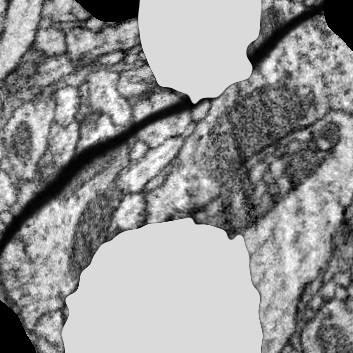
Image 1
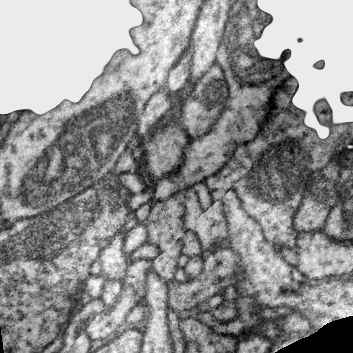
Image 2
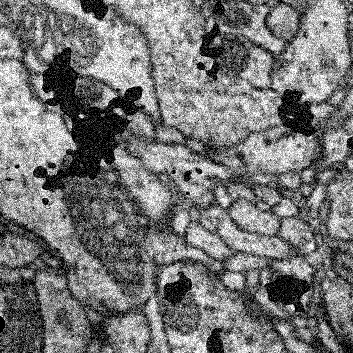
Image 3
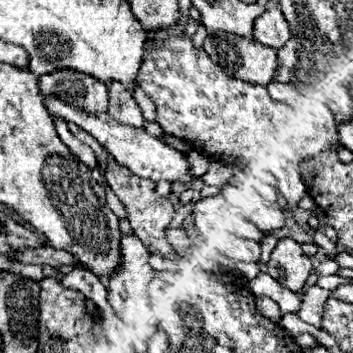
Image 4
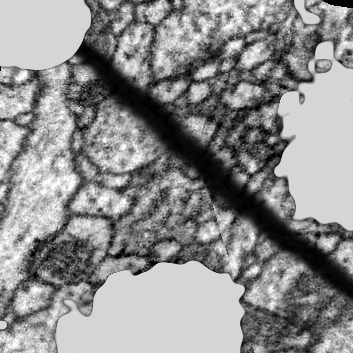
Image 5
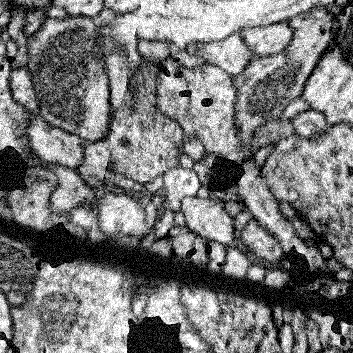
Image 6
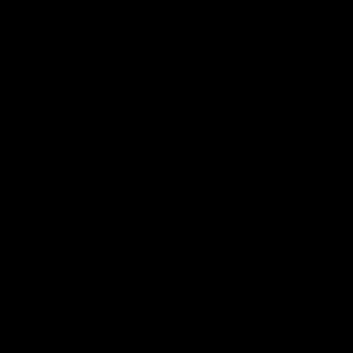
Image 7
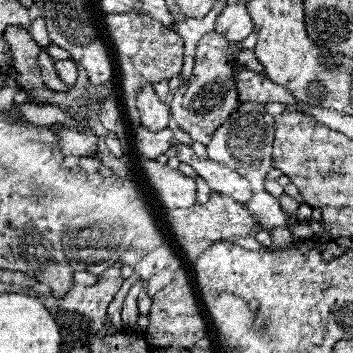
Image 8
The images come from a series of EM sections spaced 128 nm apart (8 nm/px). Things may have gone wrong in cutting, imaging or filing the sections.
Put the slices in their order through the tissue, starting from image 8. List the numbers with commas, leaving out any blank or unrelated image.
8, 6, 5, 4, 3, 2, 1

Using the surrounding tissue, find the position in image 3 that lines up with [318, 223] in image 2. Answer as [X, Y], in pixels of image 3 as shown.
[275, 70]

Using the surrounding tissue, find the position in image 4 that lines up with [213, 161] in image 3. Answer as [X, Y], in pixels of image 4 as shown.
[221, 170]

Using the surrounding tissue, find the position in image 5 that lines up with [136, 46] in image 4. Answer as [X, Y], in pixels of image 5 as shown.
[71, 171]

